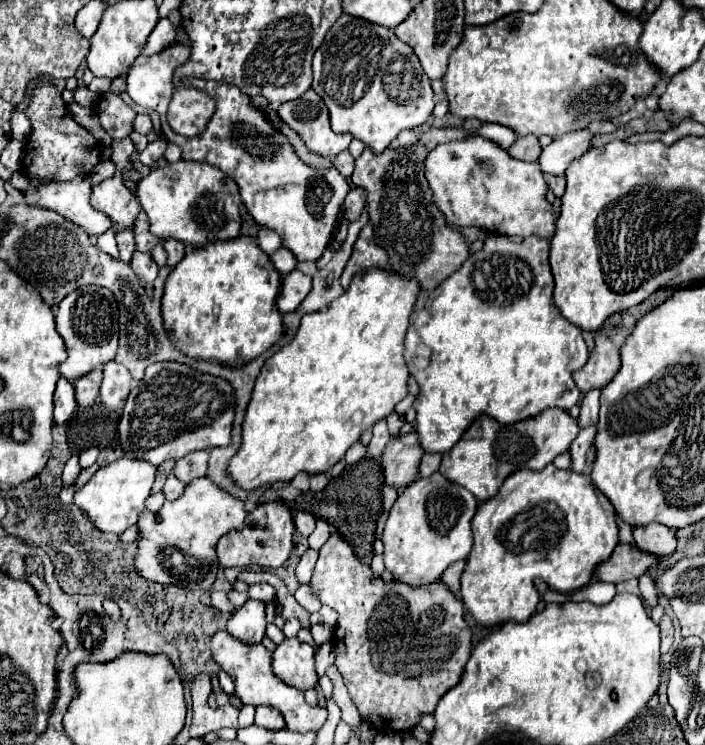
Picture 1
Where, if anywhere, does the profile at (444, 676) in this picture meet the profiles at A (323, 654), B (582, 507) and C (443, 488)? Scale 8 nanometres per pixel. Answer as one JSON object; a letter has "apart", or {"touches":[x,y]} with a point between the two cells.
{"A":{"touches":[335,651]},"B":{"touches":[463,606]},"C":{"touches":[415,586]}}

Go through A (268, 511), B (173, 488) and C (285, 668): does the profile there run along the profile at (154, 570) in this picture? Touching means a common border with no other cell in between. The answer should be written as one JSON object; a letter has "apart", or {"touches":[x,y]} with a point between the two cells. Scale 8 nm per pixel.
{"A":{"touches":[223,536]},"B":{"touches":[178,496]},"C":"apart"}

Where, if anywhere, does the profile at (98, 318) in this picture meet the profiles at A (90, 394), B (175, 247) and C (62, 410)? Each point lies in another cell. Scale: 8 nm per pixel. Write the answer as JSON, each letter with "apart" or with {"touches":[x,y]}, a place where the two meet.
{"A":{"touches":[87,373]},"B":"apart","C":{"touches":[66,378]}}

